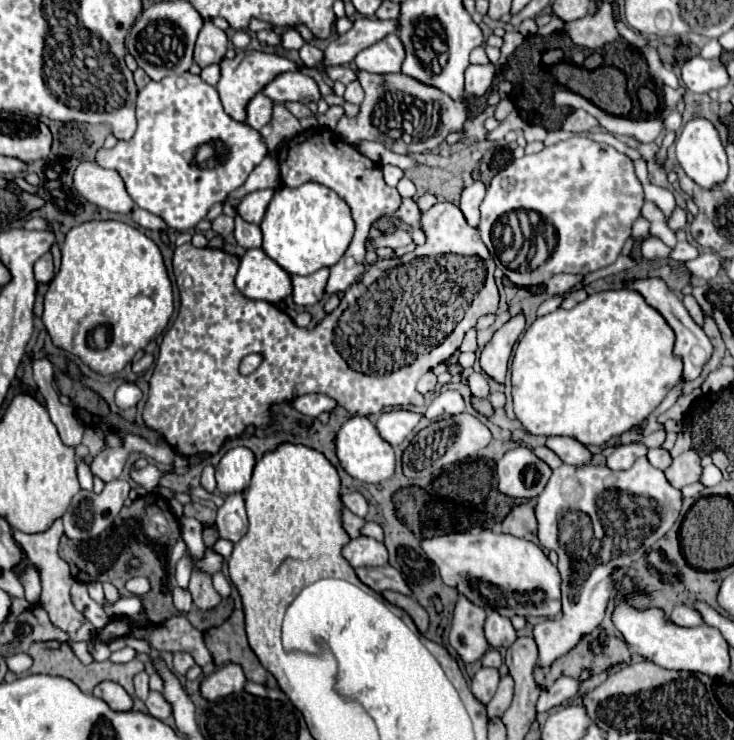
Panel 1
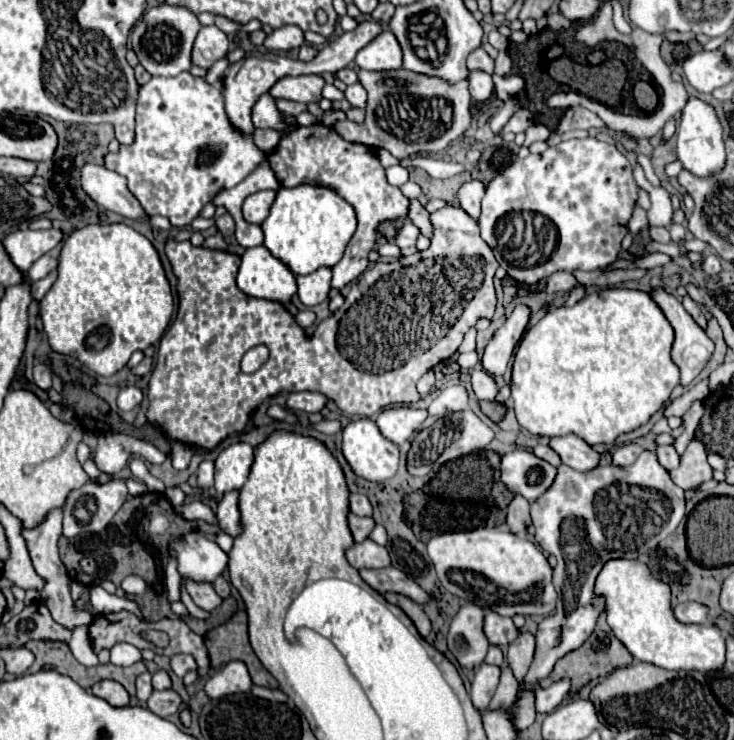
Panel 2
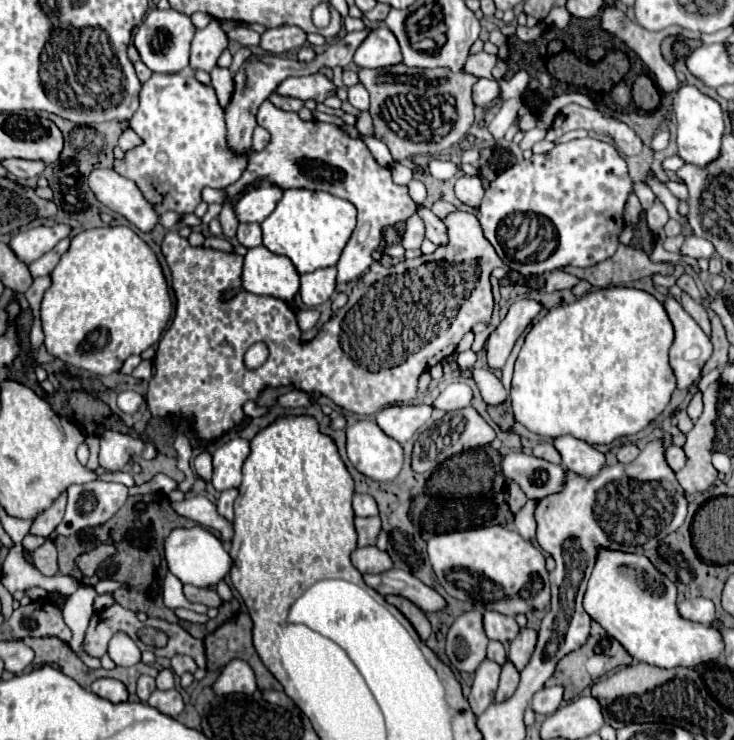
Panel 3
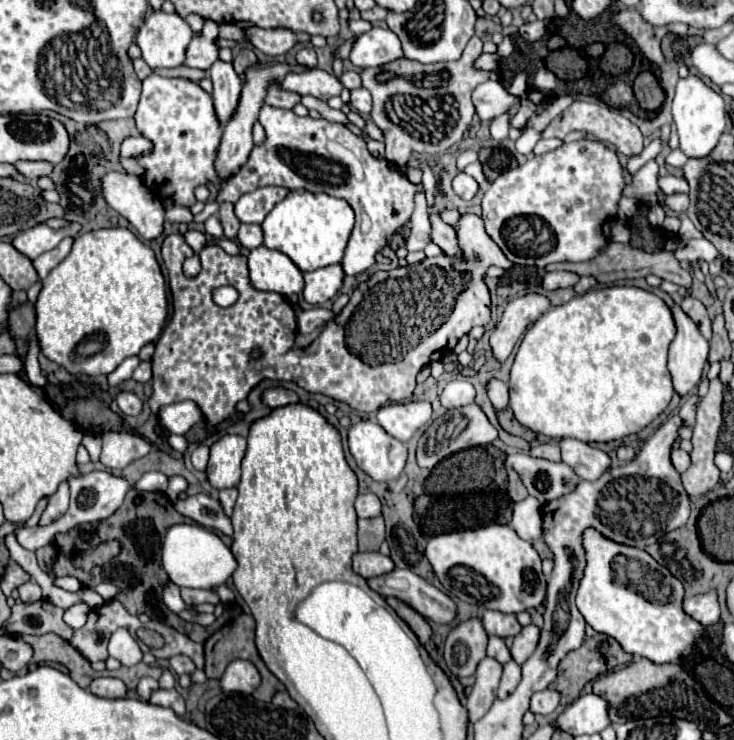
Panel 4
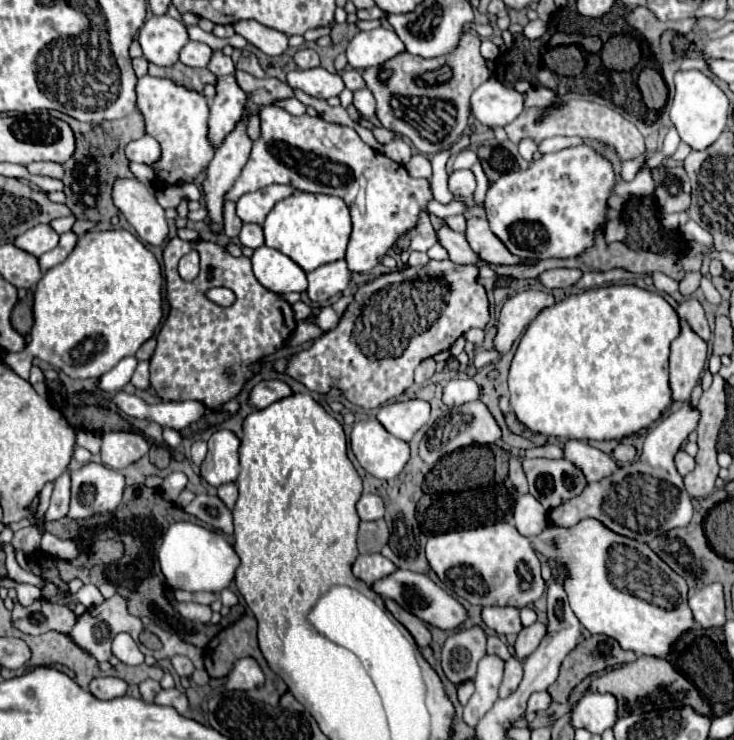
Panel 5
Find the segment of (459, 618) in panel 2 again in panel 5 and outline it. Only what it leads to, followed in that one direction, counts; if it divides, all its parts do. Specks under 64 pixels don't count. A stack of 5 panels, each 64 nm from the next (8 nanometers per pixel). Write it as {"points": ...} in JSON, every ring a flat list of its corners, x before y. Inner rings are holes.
{"points":[[474,626,468,630,458,630,446,638,442,646,442,670,446,678,454,684,470,680,476,676,476,666,486,654,486,634,482,628]]}

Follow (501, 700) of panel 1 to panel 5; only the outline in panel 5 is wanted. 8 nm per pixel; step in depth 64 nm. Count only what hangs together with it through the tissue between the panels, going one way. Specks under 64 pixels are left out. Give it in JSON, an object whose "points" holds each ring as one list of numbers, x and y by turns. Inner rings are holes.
{"points":[[510,658,510,660,506,662,504,680,502,680,502,684,500,684,500,698,510,696,510,694,518,688,522,676,524,676,524,672,522,672,522,662,516,660,516,658]]}

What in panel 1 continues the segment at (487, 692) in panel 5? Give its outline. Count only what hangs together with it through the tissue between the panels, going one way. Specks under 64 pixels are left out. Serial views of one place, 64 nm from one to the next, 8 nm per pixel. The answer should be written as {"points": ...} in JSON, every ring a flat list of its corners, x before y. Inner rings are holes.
{"points":[[480,668,476,674,474,674,474,678,472,678,472,694,474,694,474,698,478,700,478,702,482,702,482,704,488,704,488,700,494,696,494,692,496,692,496,686,498,686,498,680,500,680,500,676,498,676,498,670,496,668]]}

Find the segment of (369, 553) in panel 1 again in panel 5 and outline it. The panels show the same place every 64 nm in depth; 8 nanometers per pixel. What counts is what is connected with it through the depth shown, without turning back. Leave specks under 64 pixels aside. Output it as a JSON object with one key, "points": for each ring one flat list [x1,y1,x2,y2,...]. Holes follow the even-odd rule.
{"points":[[364,554,364,556,358,556,354,562,354,576,362,580,368,588,372,588,376,580,390,576,394,570,396,566,382,554]]}

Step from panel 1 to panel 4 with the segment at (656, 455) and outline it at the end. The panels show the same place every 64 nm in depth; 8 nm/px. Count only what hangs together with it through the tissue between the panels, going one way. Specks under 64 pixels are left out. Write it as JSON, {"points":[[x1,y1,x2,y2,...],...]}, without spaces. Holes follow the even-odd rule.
{"points":[[674,448,674,450,672,450,672,464,674,464,674,468,676,468,680,474,686,472,688,466,690,466,690,456,688,456,688,452,684,452,682,448]]}

